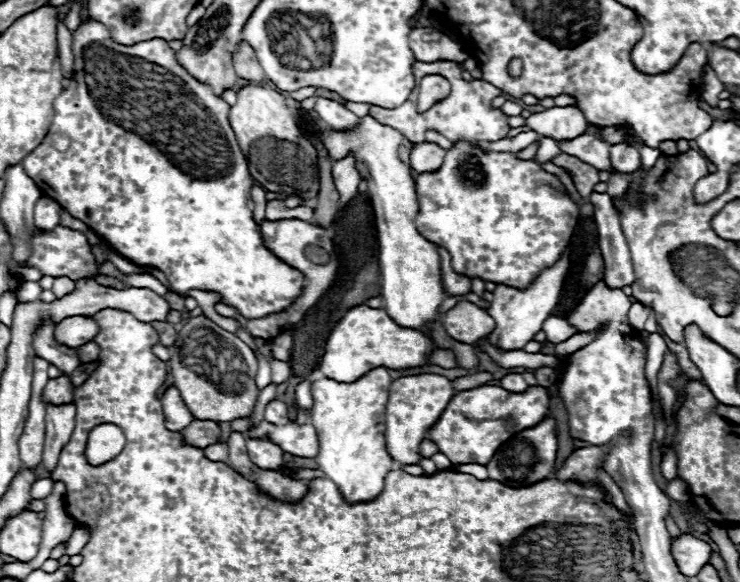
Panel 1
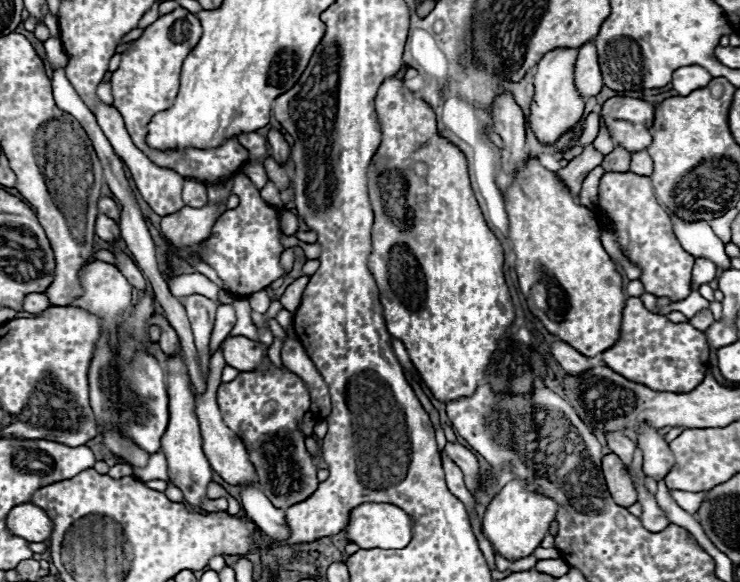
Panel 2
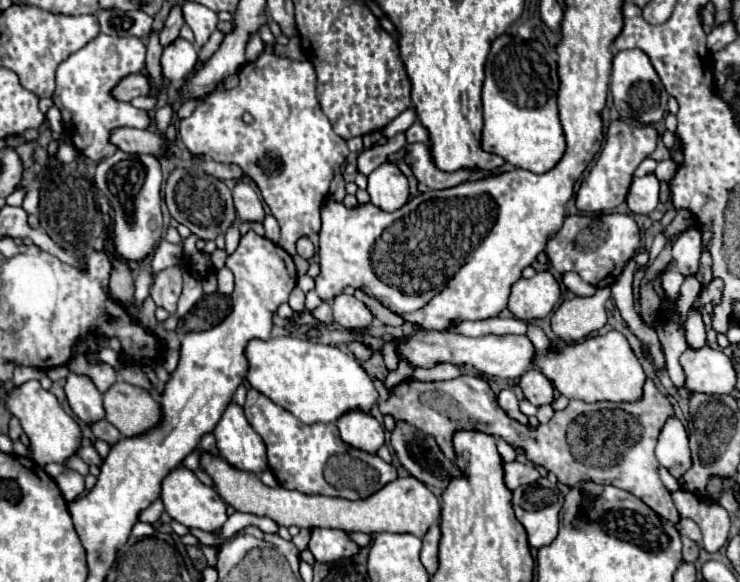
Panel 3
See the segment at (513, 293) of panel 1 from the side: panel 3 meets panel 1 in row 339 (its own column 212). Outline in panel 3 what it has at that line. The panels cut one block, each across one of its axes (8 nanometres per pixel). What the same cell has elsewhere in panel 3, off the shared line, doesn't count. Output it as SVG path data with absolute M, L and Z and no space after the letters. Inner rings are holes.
M174 468L162 482L162 502L166 506L166 512L170 514L170 518L178 520L180 524L184 524L186 528L200 528L206 532L216 532L224 526L224 522L228 520L226 514L226 504L222 502L222 498L216 494L214 488L204 486L190 470L186 468Z

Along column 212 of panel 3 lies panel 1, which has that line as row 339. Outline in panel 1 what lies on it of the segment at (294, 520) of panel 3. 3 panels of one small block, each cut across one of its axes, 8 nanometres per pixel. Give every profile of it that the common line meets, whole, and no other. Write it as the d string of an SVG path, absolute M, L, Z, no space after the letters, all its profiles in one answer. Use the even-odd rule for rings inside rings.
M466 300L448 310L442 324L454 340L464 344L476 344L478 340L488 338L496 326L486 310Z

